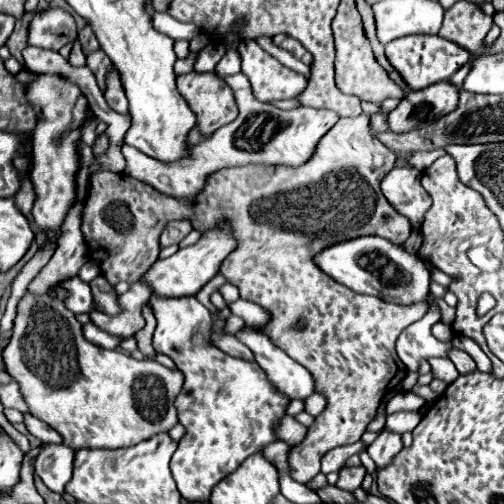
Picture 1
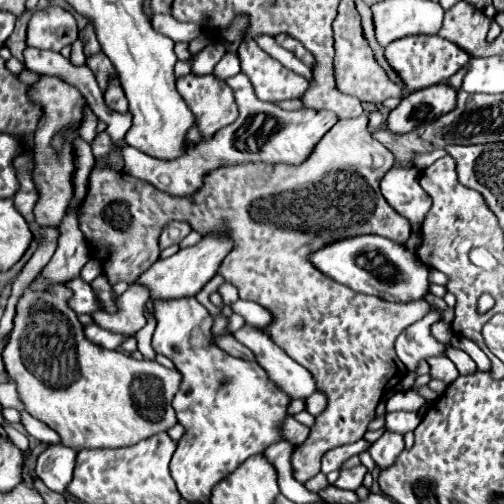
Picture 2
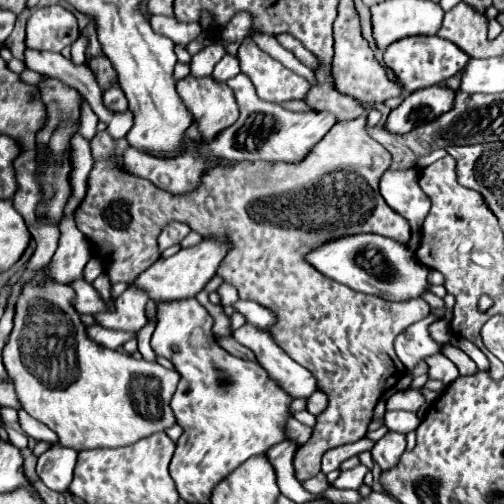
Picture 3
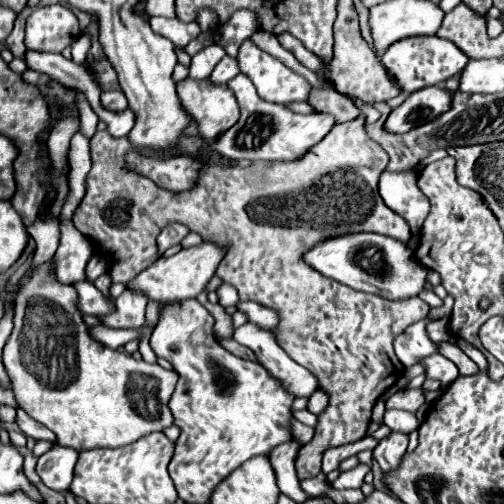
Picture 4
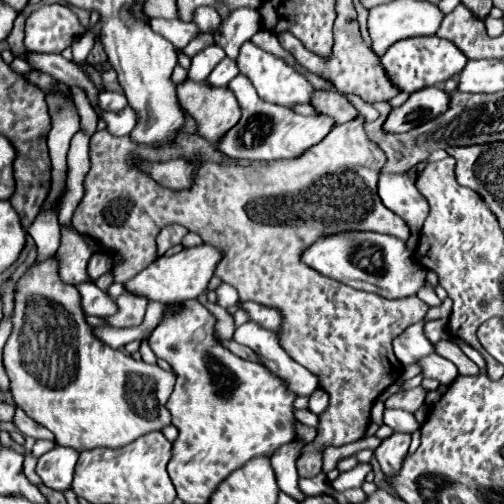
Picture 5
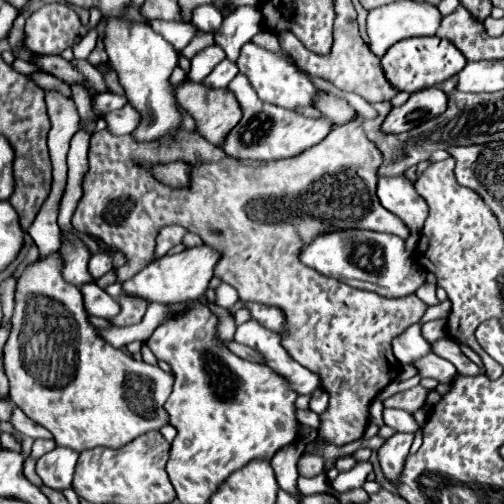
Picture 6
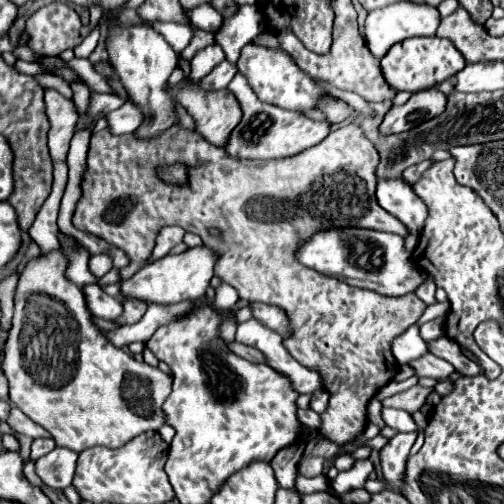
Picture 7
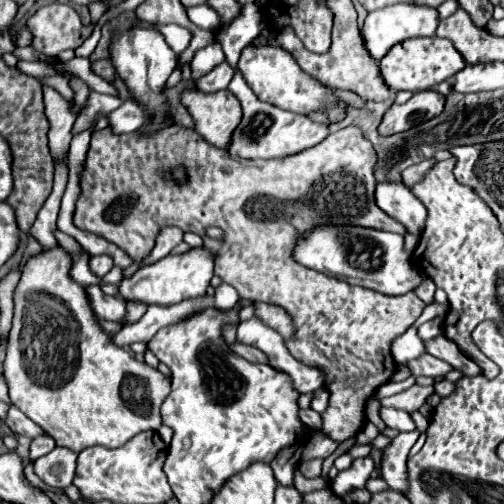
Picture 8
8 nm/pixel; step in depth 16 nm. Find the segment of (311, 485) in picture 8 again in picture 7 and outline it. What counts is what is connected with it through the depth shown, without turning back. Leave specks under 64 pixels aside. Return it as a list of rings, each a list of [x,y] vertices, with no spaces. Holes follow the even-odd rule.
[[[300,472],[296,474],[296,490],[300,494],[310,494],[310,492],[318,492],[318,490],[328,490],[328,480],[324,476],[316,476],[316,478],[306,478]]]

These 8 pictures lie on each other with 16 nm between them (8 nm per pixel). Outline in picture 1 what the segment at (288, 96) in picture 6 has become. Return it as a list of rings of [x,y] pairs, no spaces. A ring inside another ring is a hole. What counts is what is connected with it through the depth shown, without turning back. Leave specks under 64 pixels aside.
[[[242,40],[238,52],[241,58],[241,72],[248,76],[254,94],[262,102],[298,98],[306,90],[308,80],[302,74],[296,74],[294,70],[282,66],[254,40]]]

